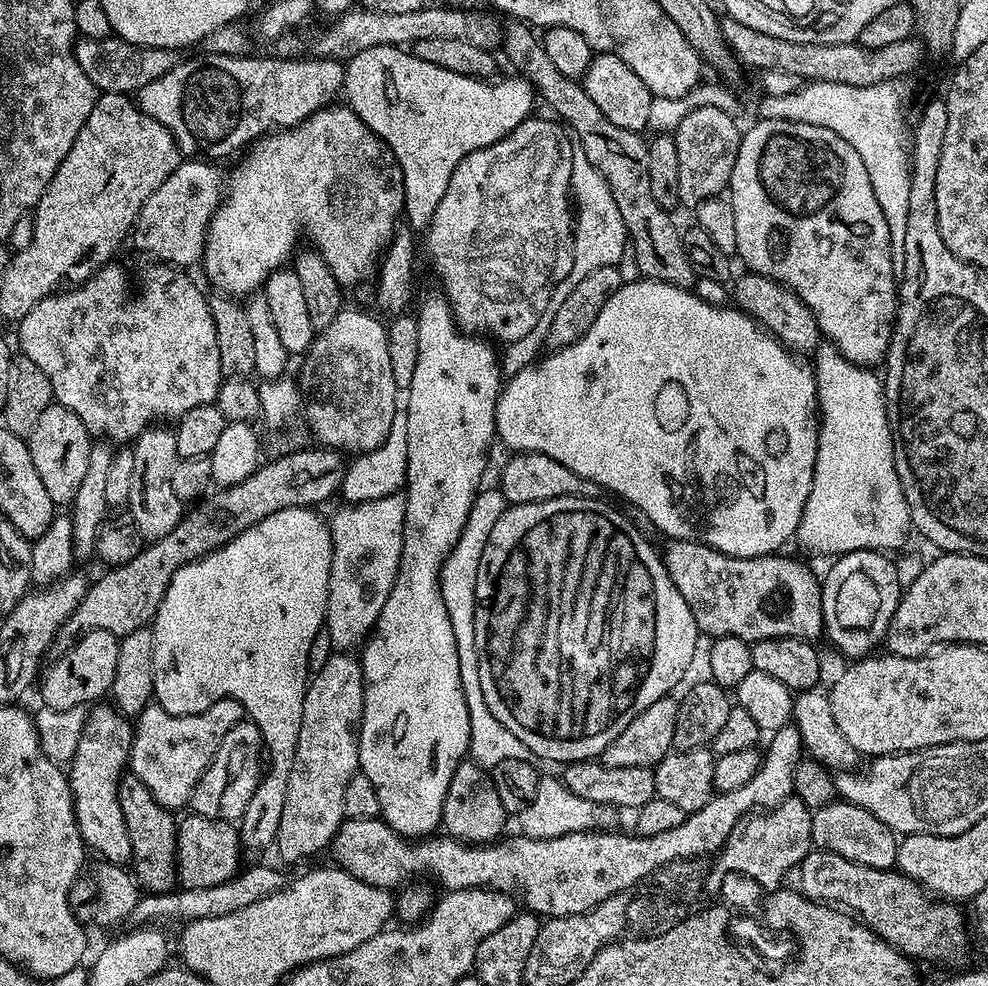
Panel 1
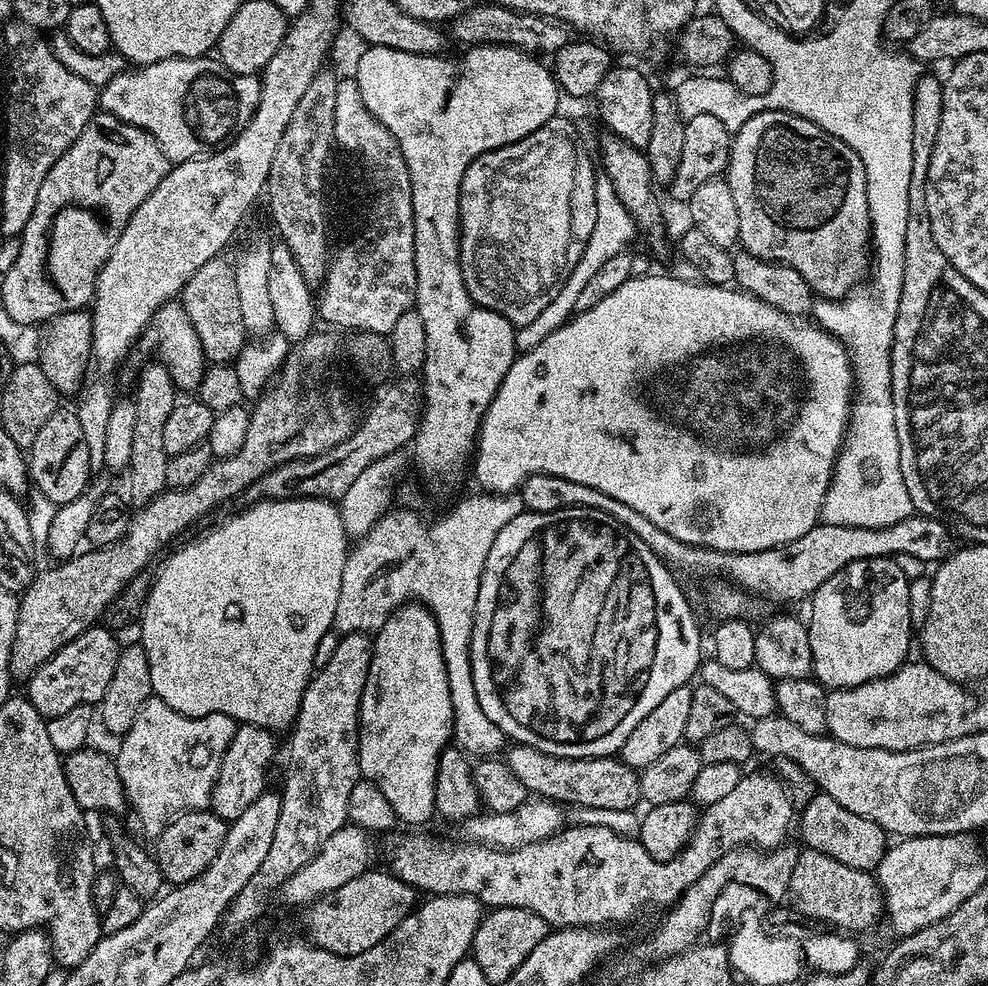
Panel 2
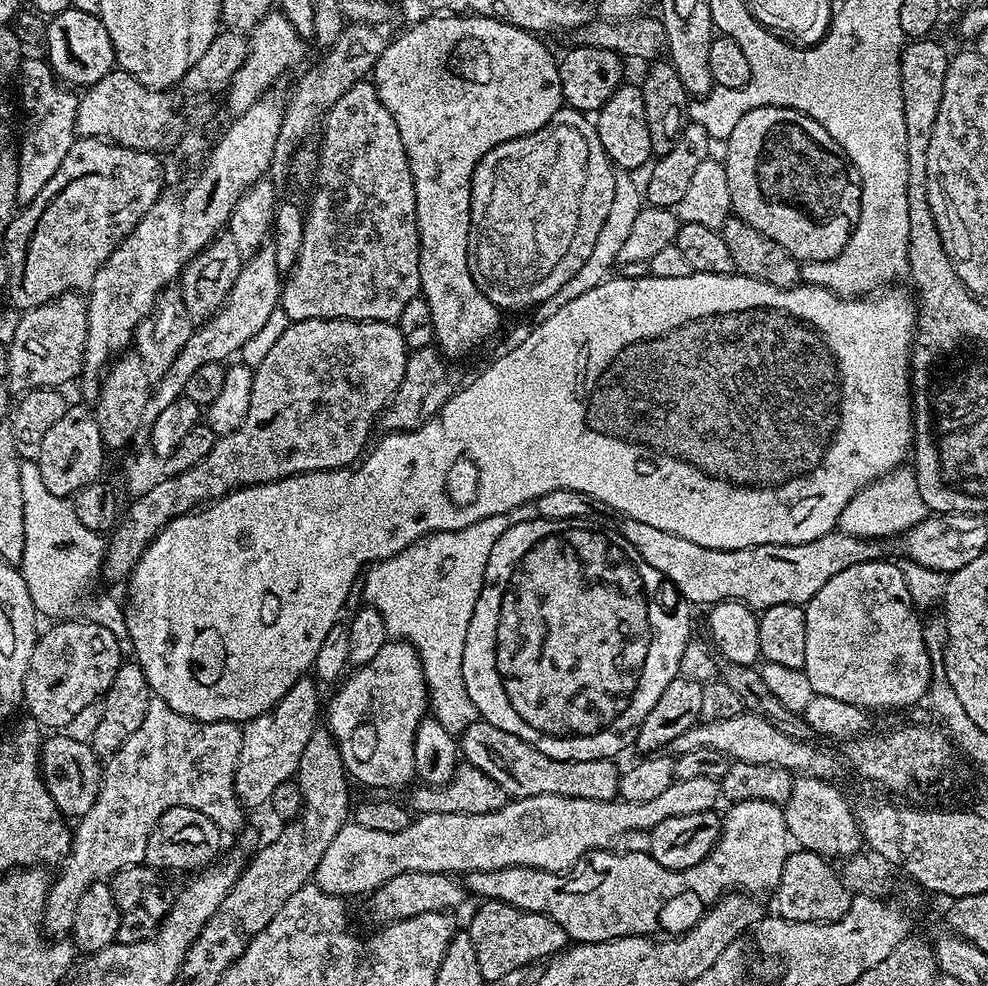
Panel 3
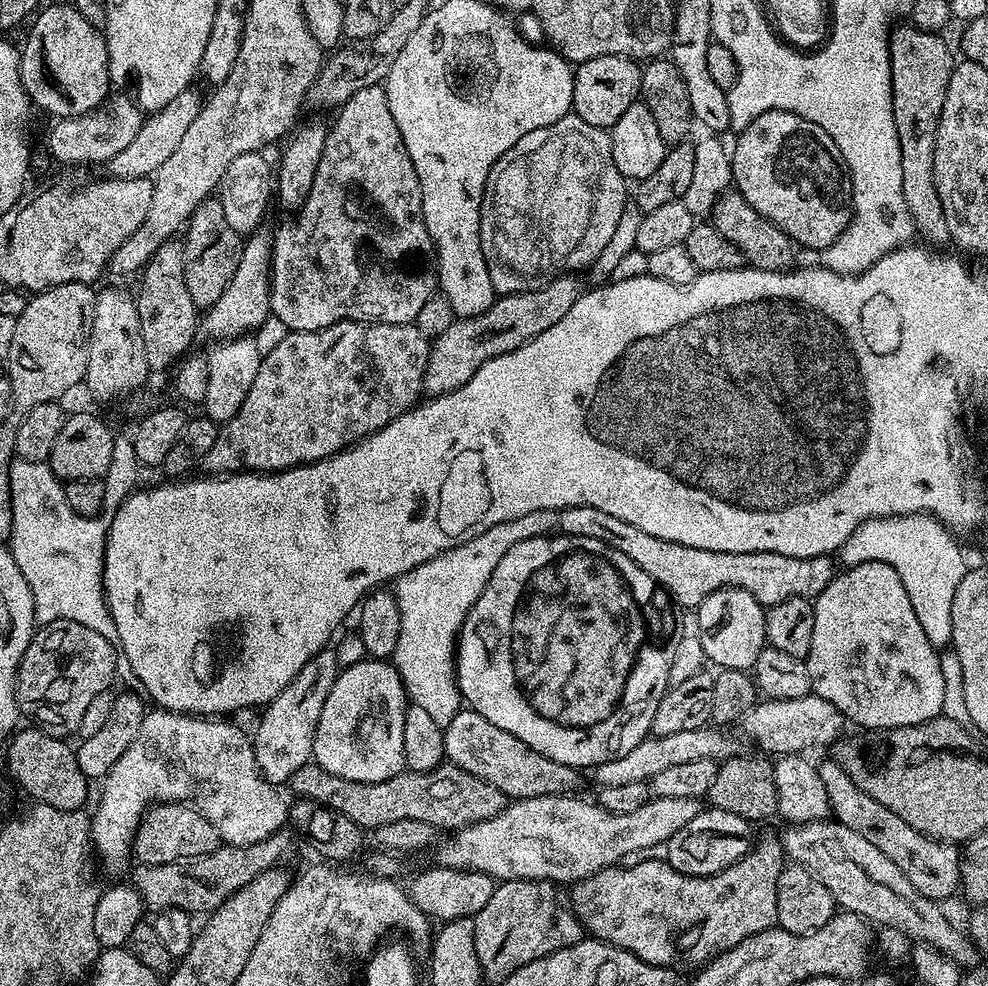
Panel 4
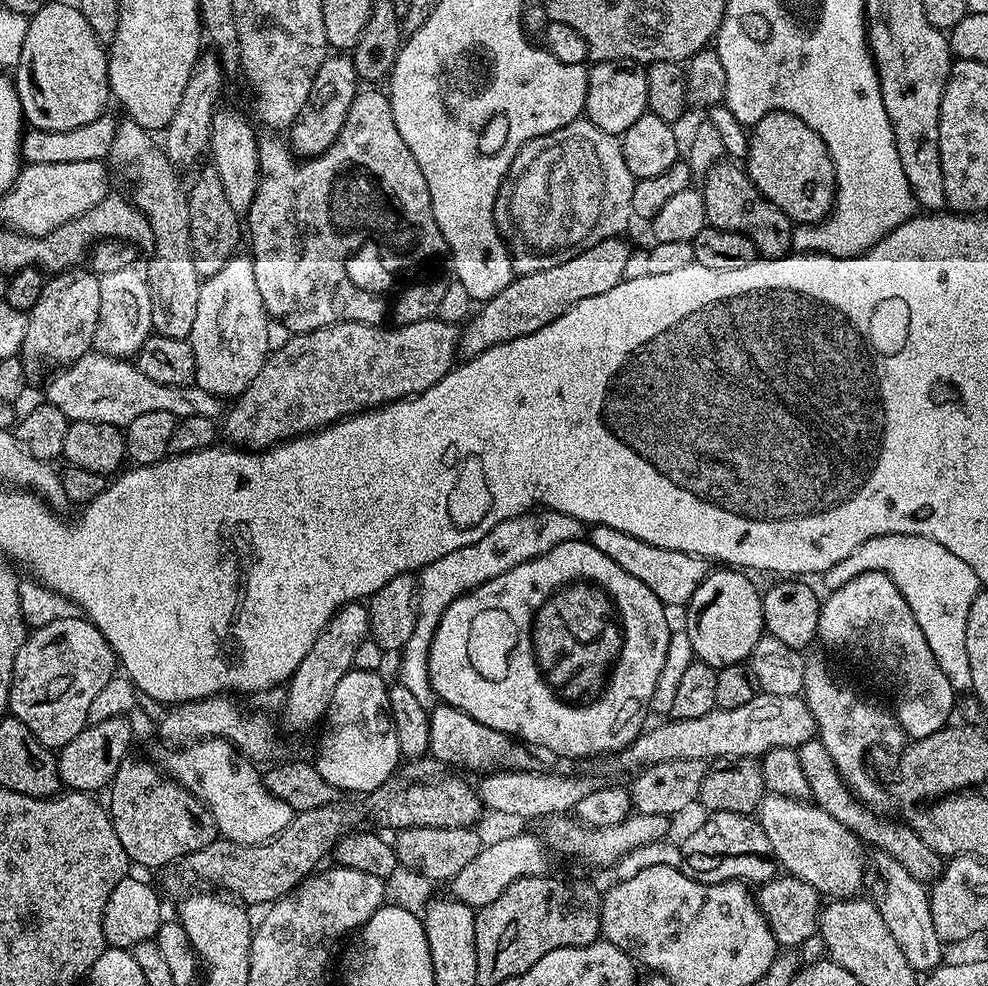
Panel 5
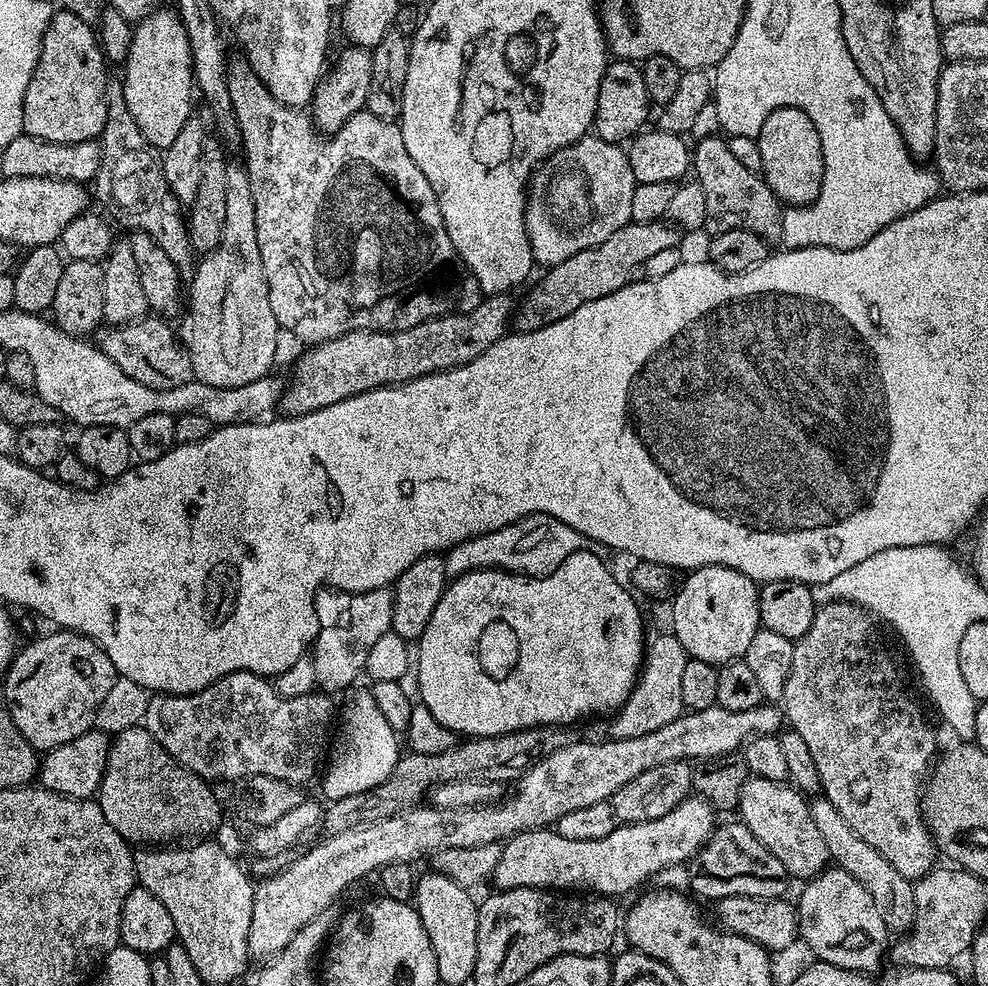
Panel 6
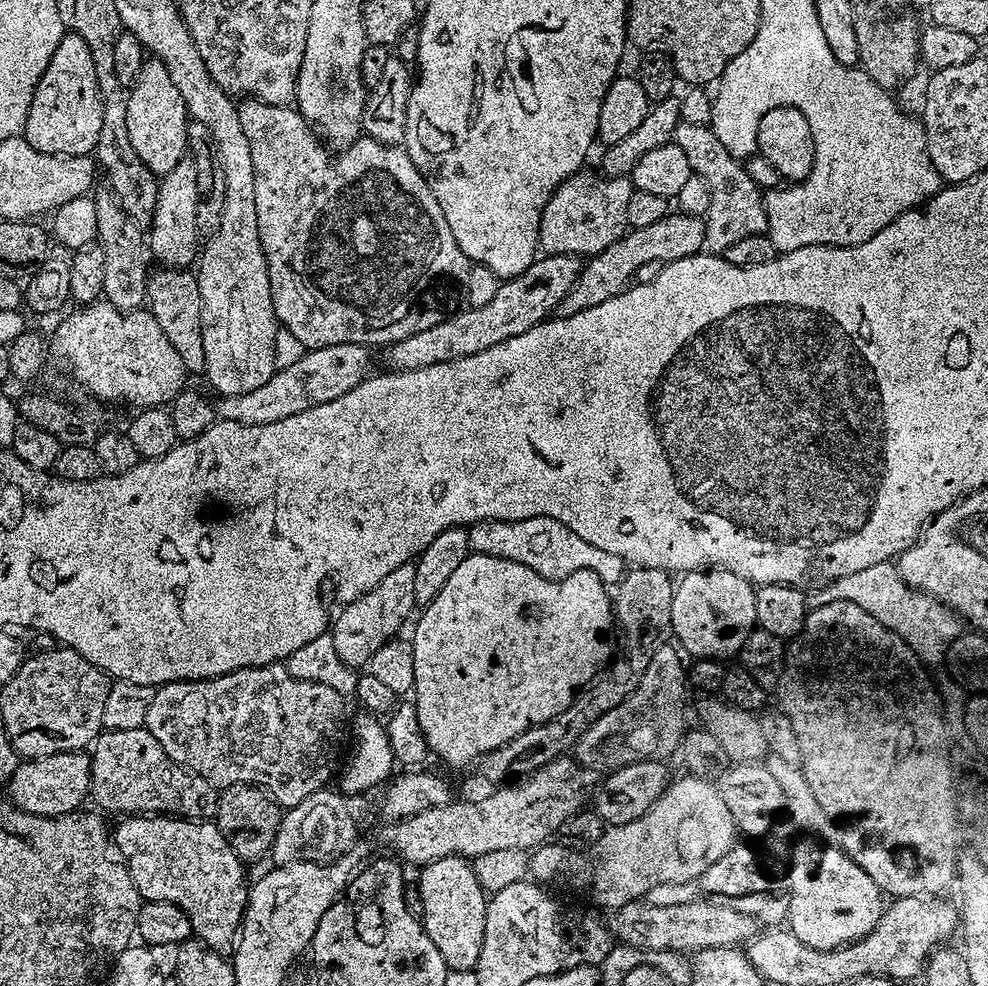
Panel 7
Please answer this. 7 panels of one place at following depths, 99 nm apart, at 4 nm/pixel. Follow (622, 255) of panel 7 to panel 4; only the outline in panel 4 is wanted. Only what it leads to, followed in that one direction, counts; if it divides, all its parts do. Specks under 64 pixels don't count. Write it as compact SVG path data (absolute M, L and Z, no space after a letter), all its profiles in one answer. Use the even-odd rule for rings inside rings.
M576 274L556 276L549 284L544 284L532 292L519 292L509 296L497 295L495 302L477 316L461 316L442 334L431 341L424 375L424 389L429 397L441 396L458 390L490 358L518 350L538 334L550 330L554 322L566 318L566 310L578 302L582 295L581 277Z

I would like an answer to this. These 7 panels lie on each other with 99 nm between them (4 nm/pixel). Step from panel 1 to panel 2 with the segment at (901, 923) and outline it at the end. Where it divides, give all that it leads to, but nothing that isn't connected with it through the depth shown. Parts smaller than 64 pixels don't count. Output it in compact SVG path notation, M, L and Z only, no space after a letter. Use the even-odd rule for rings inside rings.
M811 850L801 851L797 855L794 874L790 874L787 899L792 900L793 906L806 919L832 923L833 929L847 930L852 934L874 927L876 919L885 915L884 891L872 872L842 866L842 862L834 862L834 858Z

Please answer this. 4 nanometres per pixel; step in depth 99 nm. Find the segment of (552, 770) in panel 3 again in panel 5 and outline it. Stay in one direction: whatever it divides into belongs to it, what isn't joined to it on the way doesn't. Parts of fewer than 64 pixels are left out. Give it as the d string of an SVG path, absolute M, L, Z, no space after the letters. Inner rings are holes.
M443 702L437 703L429 711L430 718L430 746L428 751L433 761L441 765L453 764L453 769L469 768L477 774L494 772L531 772L533 749L529 745L507 736L505 732L494 730L490 726L482 726L470 714L466 714Z

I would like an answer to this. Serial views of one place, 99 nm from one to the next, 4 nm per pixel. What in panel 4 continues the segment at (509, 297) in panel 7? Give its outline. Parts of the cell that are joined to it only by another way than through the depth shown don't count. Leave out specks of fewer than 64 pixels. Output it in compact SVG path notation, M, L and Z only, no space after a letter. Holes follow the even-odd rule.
M343 320L313 332L288 331L282 338L282 342L278 342L278 346L274 346L274 350L263 353L258 366L258 374L254 374L254 382L250 382L250 390L246 394L238 414L234 414L234 418L225 420L219 425L220 433L214 442L214 446L210 446L209 452L206 453L202 465L203 471L208 474L231 474L233 472L271 474L284 472L287 468L297 468L299 464L313 464L318 460L324 460L327 456L335 454L335 452L343 452L344 449L358 443L359 440L365 440L370 434L382 430L382 426L394 422L394 418L412 411L414 405L421 399L429 347L430 340L416 329L415 323L365 324L363 320Z

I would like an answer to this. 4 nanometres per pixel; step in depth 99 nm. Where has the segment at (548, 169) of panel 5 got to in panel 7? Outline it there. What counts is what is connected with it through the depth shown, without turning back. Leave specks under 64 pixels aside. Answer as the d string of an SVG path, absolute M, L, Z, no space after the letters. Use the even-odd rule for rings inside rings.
M586 171L565 178L546 202L540 219L540 248L549 256L597 256L629 231L626 206L634 191L631 179L624 174L608 174L603 180Z

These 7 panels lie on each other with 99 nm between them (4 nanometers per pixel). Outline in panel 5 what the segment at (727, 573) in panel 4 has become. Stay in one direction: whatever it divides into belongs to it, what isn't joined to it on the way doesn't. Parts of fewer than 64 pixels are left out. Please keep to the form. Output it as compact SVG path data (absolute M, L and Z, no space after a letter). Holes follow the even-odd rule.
M591 525L586 539L598 550L602 550L606 558L618 562L618 566L622 566L626 574L634 574L638 582L650 586L650 590L654 590L654 594L665 606L687 605L694 590L698 590L698 586L708 577L710 571L709 561L703 556L686 554L682 550L666 550L660 546L650 546L650 542L642 542L642 538L634 538L634 534L622 534L622 530L614 530L610 526Z

